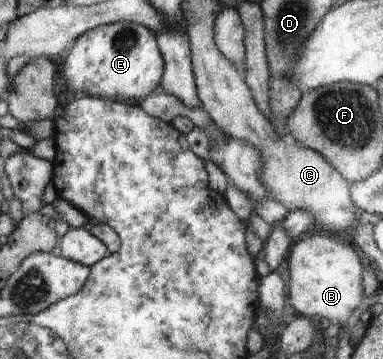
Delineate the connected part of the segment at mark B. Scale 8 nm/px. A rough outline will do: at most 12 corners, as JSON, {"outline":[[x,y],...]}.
{"outline":[[302,236],[288,296],[305,317],[346,326],[364,298],[354,244]]}

